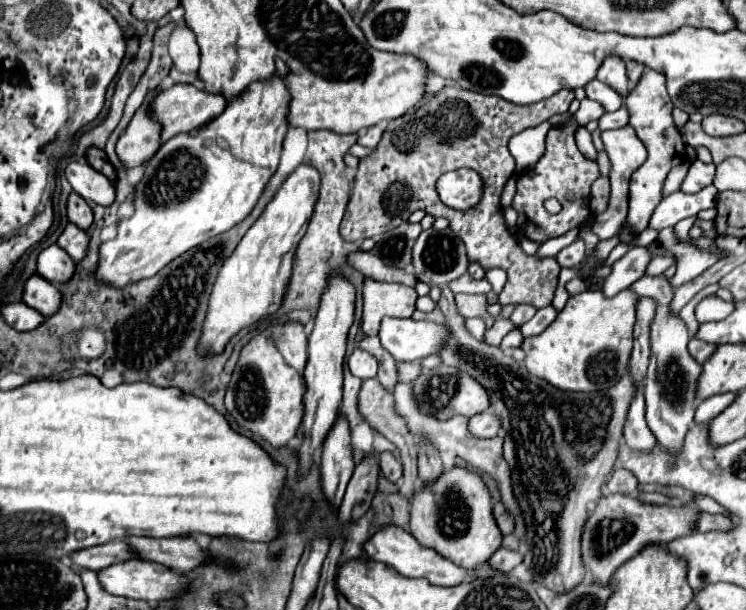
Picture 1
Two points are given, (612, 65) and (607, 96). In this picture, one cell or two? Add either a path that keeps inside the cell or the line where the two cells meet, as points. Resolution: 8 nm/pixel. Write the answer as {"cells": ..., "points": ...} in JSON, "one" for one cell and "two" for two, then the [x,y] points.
{"cells":"two","points":[[596,77],[600,82],[605,82],[608,86],[612,86],[624,99]]}

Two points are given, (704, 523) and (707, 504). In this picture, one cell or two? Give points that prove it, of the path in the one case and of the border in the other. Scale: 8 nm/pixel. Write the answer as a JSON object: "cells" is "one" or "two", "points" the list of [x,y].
{"cells":"two","points":[[698,512],[704,511],[709,512],[710,514],[717,515],[726,514]]}

